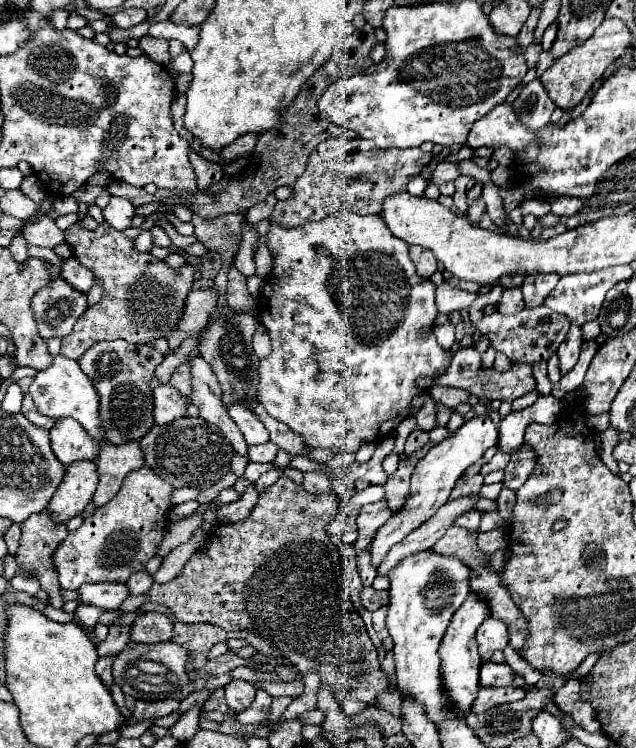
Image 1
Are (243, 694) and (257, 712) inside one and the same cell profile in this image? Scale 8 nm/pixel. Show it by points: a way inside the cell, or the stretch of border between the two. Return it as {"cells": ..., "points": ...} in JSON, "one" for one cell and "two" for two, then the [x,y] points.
{"cells":"two","points":[[237,714],[240,711],[244,711],[244,709],[250,707],[255,697],[255,689]]}

